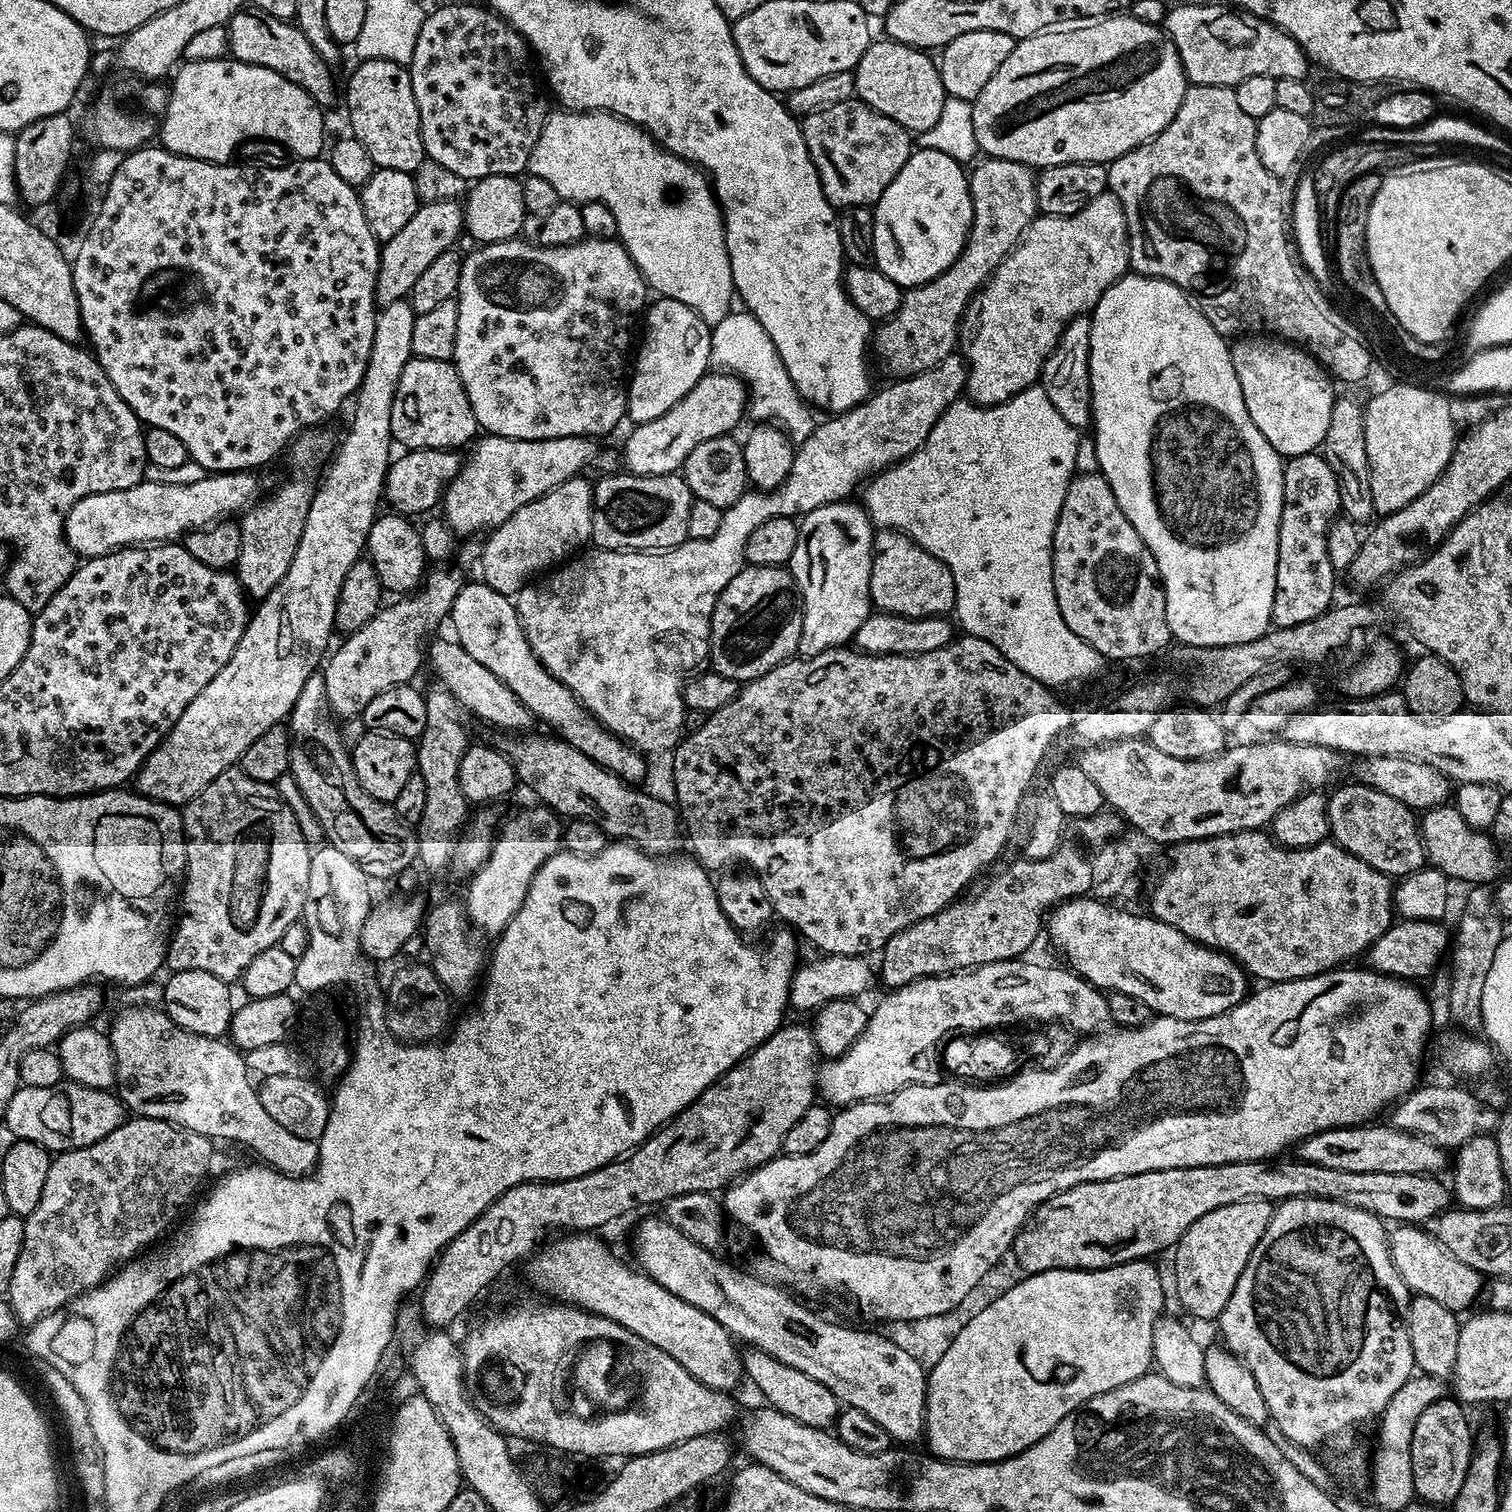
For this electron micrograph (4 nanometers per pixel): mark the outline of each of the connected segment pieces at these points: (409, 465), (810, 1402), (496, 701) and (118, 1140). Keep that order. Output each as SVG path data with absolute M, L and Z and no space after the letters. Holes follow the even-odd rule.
M413 448L404 450L389 463L388 473L384 476L383 499L393 513L416 518L419 512L428 512L441 503L448 485L456 479L462 467L459 451L447 448Z
M748 1350L743 1353L744 1371L747 1379L756 1383L756 1388L765 1396L771 1407L777 1408L782 1414L802 1422L806 1426L831 1429L835 1425L842 1405L822 1382L814 1382L810 1374L802 1374L802 1370L794 1370L794 1366L786 1366L778 1362L770 1354L759 1350Z
M433 639L426 648L426 664L432 667L432 672L437 676L439 683L445 690L456 699L457 704L465 713L473 712L480 720L485 720L488 724L493 724L496 728L505 728L508 734L524 734L528 728L534 724L532 711L523 704L502 682L502 678L494 678L482 662L477 662L471 654L466 654L466 650L455 639L448 640ZM433 643L433 644L432 644Z
M136 1116L125 1119L106 1138L90 1146L59 1153L53 1159L50 1174L46 1174L38 1206L25 1219L22 1250L6 1293L19 1323L37 1324L46 1314L57 1312L75 1296L97 1288L121 1266L151 1249L151 1244L167 1230L168 1223L178 1219L180 1211L193 1203L192 1195L208 1176L212 1147L209 1137L194 1130L180 1128L169 1120Z

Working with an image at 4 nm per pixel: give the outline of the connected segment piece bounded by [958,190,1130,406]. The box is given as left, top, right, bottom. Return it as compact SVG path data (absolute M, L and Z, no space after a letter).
M1105 190L1078 214L1037 215L1011 254L992 271L992 277L973 296L960 317L958 352L968 366L967 399L981 406L1001 404L1041 379L1046 358L1056 349L1062 330L1076 316L1091 313L1102 294L1129 271L1128 223L1122 202Z

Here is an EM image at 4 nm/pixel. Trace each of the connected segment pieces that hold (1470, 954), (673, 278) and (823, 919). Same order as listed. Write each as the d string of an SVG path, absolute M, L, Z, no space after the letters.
M1467 893L1464 898L1463 907L1458 928L1456 932L1454 930L1452 951L1450 954L1450 960L1452 956L1452 972L1450 974L1450 986L1448 988L1448 1014L1451 1020L1461 1027L1459 1028L1461 1031L1472 1034L1483 1027L1483 1020L1481 1018L1483 987L1486 986L1487 975L1490 974L1495 951L1498 950L1498 946L1506 934L1506 929L1503 928L1503 926L1505 927L1504 920L1500 916L1500 913L1498 913L1494 898L1488 902L1488 908L1476 908L1476 900L1472 900L1471 896Z
M571 110L549 111L548 118L542 126L542 134L538 134L538 142L528 159L527 171L538 178L546 178L554 190L558 190L561 201L571 202L577 206L586 202L602 202L610 206L610 214L618 222L617 237L624 249L630 254L630 258L638 266L638 270L644 275L644 283L653 293L660 296L669 296L694 310L710 326L715 326L729 319L728 307L734 301L734 289L732 287L732 275L730 274L730 258L726 250L726 238L724 237L724 217L720 214L720 206L716 203L715 195L709 177L695 164L678 158L674 153L667 152L660 144L656 143L643 128L632 124L628 120L622 120L610 112L573 112Z
M967 634L959 638L953 638L948 645L940 649L930 650L929 653L918 653L916 655L872 655L868 652L859 651L852 646L841 646L831 648L817 656L807 658L793 658L785 660L783 664L774 666L766 674L759 676L757 680L749 680L739 689L736 697L728 705L722 706L716 712L711 713L702 726L702 730L689 732L676 745L672 756L672 784L676 787L675 807L678 809L679 819L682 821L683 831L686 833L686 844L689 844L691 855L703 868L709 870L728 870L733 866L747 866L753 873L759 876L762 886L772 904L773 913L777 917L781 916L783 923L787 927L795 930L801 937L804 936L816 948L821 948L821 953L830 956L862 956L867 957L868 952L879 953L883 949L884 943L902 930L909 928L914 922L922 918L930 918L938 914L950 903L953 903L961 895L960 892L968 883L972 876L976 876L987 864L992 864L1000 856L1000 851L1008 844L1008 839L1012 836L1012 827L1016 824L1016 815L1020 812L1020 803L1024 800L1024 795L1028 792L1028 787L1032 784L1032 779L1036 776L1036 771L1040 768L1040 763L1044 760L1044 755L1048 752L1048 747L1059 738L1063 732L1067 733L1074 723L1073 713L1068 713L1068 708L1055 696L1053 689L1049 685L1038 682L1030 678L1014 662L1010 662L998 651L990 642L986 642L977 636Z

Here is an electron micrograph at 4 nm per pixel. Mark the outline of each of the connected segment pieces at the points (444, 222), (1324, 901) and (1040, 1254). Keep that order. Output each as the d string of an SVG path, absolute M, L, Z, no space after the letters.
M457 201L421 203L414 218L410 218L410 222L406 222L406 226L402 226L402 230L398 230L394 238L383 241L376 279L377 305L383 306L411 297L414 282L418 282L418 277L430 266L430 262L449 251L464 231L464 210Z
M1264 830L1250 832L1232 832L1228 836L1213 836L1207 840L1186 840L1171 849L1172 861L1160 872L1156 885L1152 888L1151 915L1156 919L1174 926L1174 930L1182 930L1194 942L1204 944L1207 948L1215 948L1228 953L1249 977L1257 976L1260 982L1275 982L1278 980L1297 980L1307 976L1317 976L1319 972L1327 972L1337 966L1347 965L1355 956L1363 957L1371 948L1372 943L1394 923L1393 881L1385 873L1379 872L1348 852L1340 844L1325 842L1309 848L1284 848L1272 839Z
M1298 1158L1283 1160L1175 1168L1079 1184L1054 1194L1032 1211L1032 1217L1016 1235L1011 1253L1028 1274L1051 1268L1112 1268L1131 1260L1155 1257L1155 1252L1167 1248L1169 1251L1202 1214L1210 1214L1210 1210L1218 1210L1218 1206L1228 1206L1230 1202L1283 1202L1299 1196L1317 1196L1364 1208L1385 1222L1396 1220L1392 1222L1424 1226L1454 1200L1449 1185L1432 1174L1354 1174L1307 1164Z

